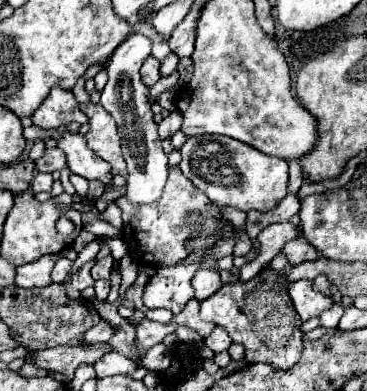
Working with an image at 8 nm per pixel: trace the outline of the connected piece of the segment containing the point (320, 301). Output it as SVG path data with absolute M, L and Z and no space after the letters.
M296 281L296 283L290 283L288 293L290 293L292 305L298 311L298 315L300 315L302 321L308 321L310 317L318 317L320 313L324 313L326 309L330 309L334 305L330 297L318 293L312 287L312 281Z

